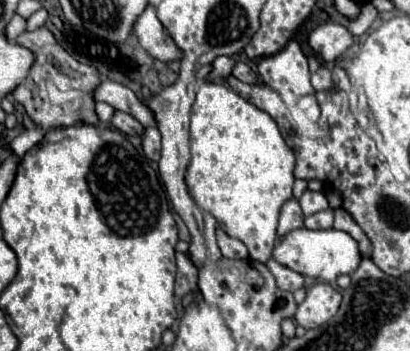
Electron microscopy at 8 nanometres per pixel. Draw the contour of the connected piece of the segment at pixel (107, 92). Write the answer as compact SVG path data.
M109 79L101 81L101 85L97 85L95 93L93 93L95 101L105 101L109 103L113 109L123 111L133 115L141 125L147 125L147 107L135 97L135 93L131 89L127 89L121 83L113 83Z

